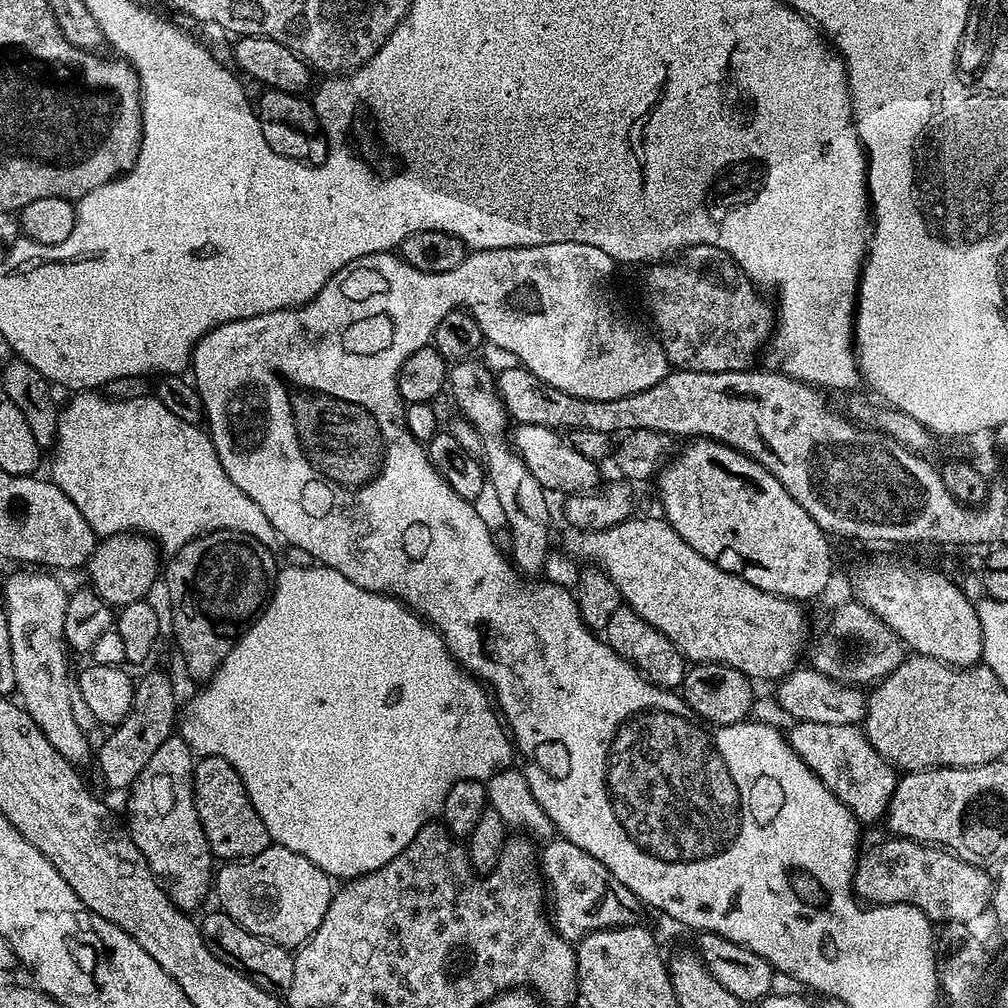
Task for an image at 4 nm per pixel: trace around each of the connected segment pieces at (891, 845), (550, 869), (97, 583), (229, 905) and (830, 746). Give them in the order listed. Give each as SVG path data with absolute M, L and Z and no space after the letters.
M895 837L888 838L881 848L866 852L863 853L862 858L857 859L852 891L857 897L865 896L868 899L865 901L869 905L905 906L926 914L929 920L938 924L979 920L987 913L985 910L988 910L991 905L993 877L990 874L988 876L983 867L966 863L947 849L918 843L904 837Z
M552 838L547 841L545 848L538 852L538 864L542 869L543 879L550 889L550 919L557 932L569 942L579 942L590 932L599 932L602 928L625 928L628 924L640 924L640 915L646 912L645 905L629 888L622 886L618 878L598 858L586 854L574 842L563 838Z
M122 532L118 536L103 537L97 543L86 563L87 583L113 609L119 610L130 602L145 599L156 584L156 575L162 572L162 553L155 540L135 532Z
M272 844L252 860L228 862L221 868L224 869L214 876L214 896L220 899L219 907L255 936L295 950L322 926L332 901L334 880L314 866L310 858Z
M799 721L793 723L792 729L787 729L786 735L788 745L796 751L798 758L810 766L810 770L817 778L840 799L848 809L854 813L861 825L876 824L885 819L888 814L888 807L892 801L892 795L896 789L898 772L892 764L871 745L863 727L848 725L827 725L821 722Z

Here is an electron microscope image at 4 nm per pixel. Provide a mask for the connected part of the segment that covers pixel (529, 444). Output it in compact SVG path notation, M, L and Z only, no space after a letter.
M516 424L510 432L510 443L522 462L526 462L526 470L530 470L530 474L534 474L534 478L538 478L540 485L549 493L579 494L601 487L597 461L580 454L555 428Z

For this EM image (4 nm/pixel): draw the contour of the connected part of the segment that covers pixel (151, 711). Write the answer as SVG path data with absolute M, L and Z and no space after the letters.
M148 672L141 680L137 679L134 684L132 693L132 705L126 714L126 718L121 724L115 725L114 730L104 740L104 745L100 748L100 753L96 756L96 764L100 767L100 776L112 788L131 789L132 784L146 770L146 762L154 758L154 750L166 742L174 734L174 729L178 724L178 708L176 712L176 692L172 689L172 680L168 676L155 676L154 673Z

